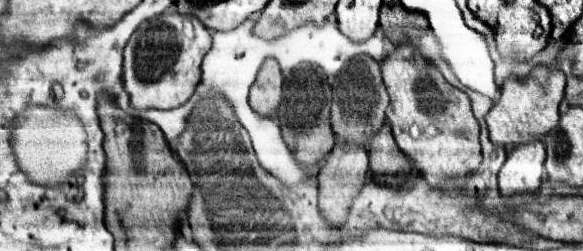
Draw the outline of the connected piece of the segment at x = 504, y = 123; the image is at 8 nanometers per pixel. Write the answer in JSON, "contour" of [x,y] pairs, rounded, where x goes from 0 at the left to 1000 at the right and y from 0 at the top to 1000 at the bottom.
{"contour":[[[918,271],[901,327],[870,319],[859,351],[859,390],[835,454],[839,550],[849,582],[863,582],[870,606],[890,574],[907,574],[911,558],[931,558],[935,526],[945,526],[959,494],[959,406],[969,359],[969,303],[959,279]]]}

